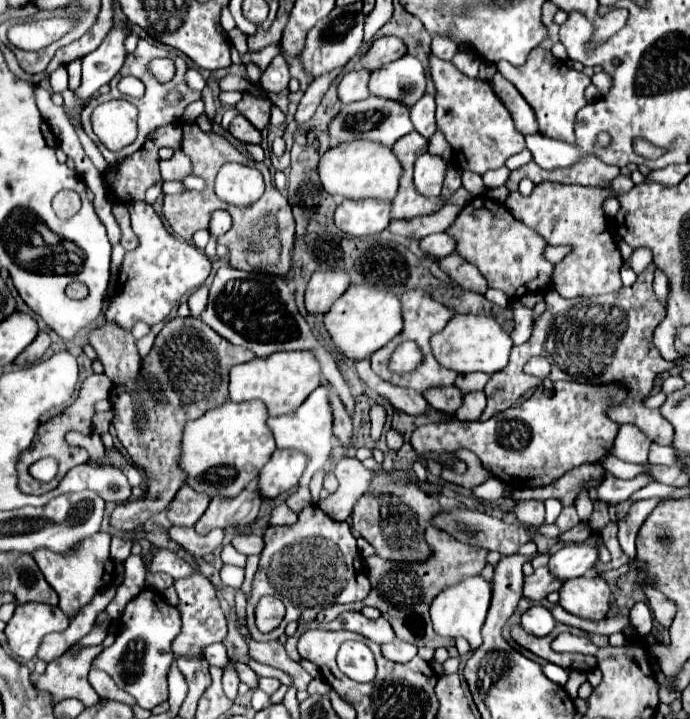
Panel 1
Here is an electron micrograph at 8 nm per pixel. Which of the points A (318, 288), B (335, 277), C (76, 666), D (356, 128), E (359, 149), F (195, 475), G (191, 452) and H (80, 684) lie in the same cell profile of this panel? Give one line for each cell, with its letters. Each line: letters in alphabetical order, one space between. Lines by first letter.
A B
C H
D
E
F G

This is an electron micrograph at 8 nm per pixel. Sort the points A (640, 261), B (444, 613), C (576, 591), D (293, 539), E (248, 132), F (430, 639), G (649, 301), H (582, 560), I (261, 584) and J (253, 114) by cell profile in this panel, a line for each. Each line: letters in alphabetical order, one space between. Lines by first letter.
A
B
C
D I
E
F
G
H
J

